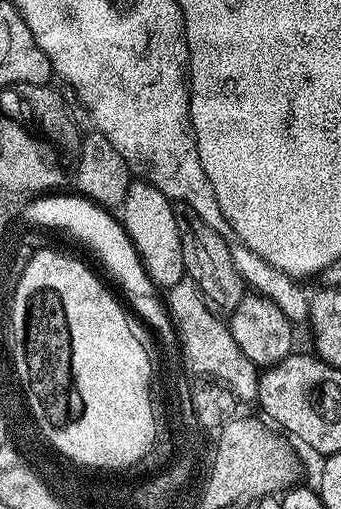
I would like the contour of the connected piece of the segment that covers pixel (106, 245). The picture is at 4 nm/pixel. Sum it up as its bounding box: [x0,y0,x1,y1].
[23,194,155,295]

